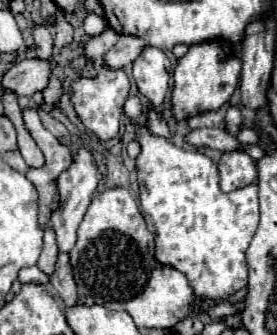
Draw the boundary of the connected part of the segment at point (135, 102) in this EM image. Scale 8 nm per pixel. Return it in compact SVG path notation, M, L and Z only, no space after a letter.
M129 94L129 96L127 96L127 100L125 100L125 106L123 106L123 114L125 114L127 118L137 120L143 112L145 112L145 110L143 110L141 98L139 98L137 94Z

